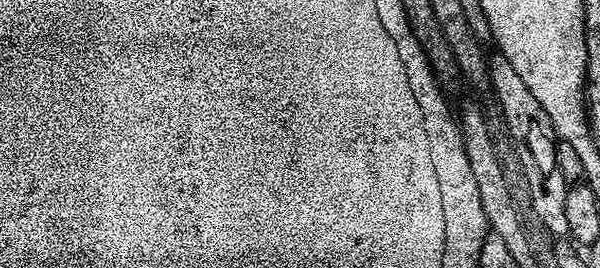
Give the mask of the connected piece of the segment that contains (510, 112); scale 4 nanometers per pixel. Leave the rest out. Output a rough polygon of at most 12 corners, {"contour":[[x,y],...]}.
{"contour":[[500,53],[488,59],[531,211],[568,235],[570,183],[543,104]]}

